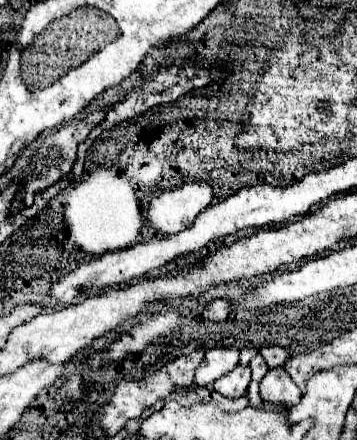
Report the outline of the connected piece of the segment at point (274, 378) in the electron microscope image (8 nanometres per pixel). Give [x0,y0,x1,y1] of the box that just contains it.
[260,366,302,406]

